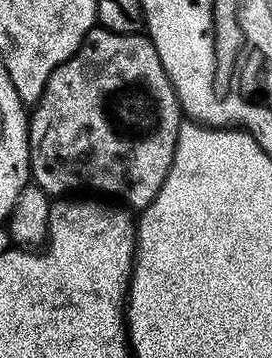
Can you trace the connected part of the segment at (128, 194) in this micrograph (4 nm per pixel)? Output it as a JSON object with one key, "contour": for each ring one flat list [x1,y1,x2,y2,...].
{"contour":[[97,25,92,28,90,33,86,33,86,37,78,50,69,59,62,61,62,65,58,65,58,69,54,69,54,73,50,73,50,81,46,83,46,89,42,93,42,97,31,108,28,124,28,152,30,153,30,165,32,166,31,182,39,185,49,197,64,197,69,193,80,193,83,192,80,190,85,187,88,191,101,191,104,194,101,196,111,197,129,208,146,208,150,205,150,201,154,201,154,197,158,197,158,189,162,189,162,185,166,181,166,173,170,173,170,165,174,161,174,149,181,126,182,112,176,90,158,57,158,49,154,49,152,40,144,33,123,35,122,33,108,31,105,27]]}

